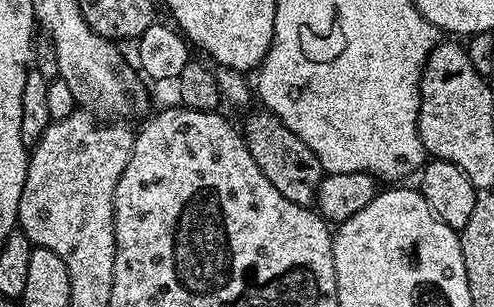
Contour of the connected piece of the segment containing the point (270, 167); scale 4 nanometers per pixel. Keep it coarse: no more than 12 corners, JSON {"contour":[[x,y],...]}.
{"contour":[[269,109],[244,136],[268,183],[313,206],[320,159]]}

